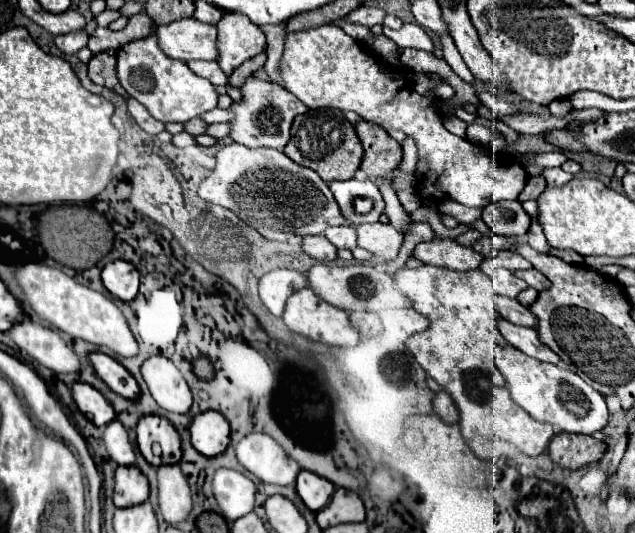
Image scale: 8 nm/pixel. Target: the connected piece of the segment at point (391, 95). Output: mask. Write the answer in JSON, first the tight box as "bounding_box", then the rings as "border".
{"bounding_box":[280,24,528,208],"border":[[[324,24],[324,26],[312,28],[312,30],[290,32],[286,38],[286,44],[284,44],[280,74],[286,82],[286,88],[312,110],[316,110],[316,108],[338,108],[342,112],[352,110],[358,116],[362,116],[364,120],[382,126],[384,130],[396,128],[396,130],[402,130],[406,136],[412,136],[418,146],[418,158],[428,160],[428,164],[430,164],[430,170],[424,176],[424,182],[420,186],[422,198],[436,200],[436,202],[440,202],[444,198],[452,198],[470,208],[486,208],[490,202],[516,200],[518,194],[526,186],[528,176],[526,176],[522,162],[518,162],[516,158],[508,158],[508,162],[496,160],[496,158],[492,158],[488,148],[476,146],[476,144],[468,142],[466,138],[460,138],[444,128],[440,114],[432,108],[436,104],[434,86],[444,82],[438,74],[414,74],[410,70],[382,72],[382,62],[376,60],[374,56],[366,56],[366,50],[356,40],[352,40],[348,34],[344,34],[338,26]]]}

